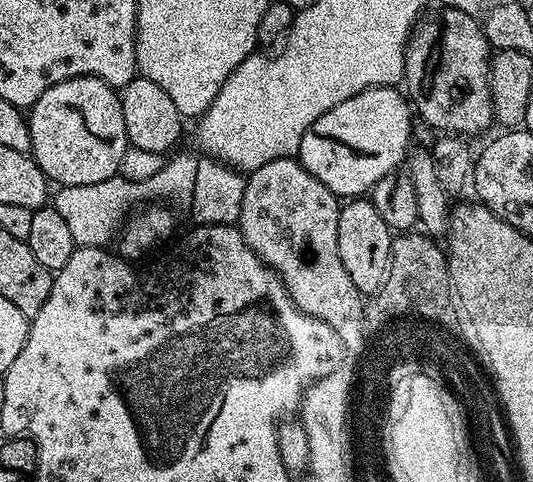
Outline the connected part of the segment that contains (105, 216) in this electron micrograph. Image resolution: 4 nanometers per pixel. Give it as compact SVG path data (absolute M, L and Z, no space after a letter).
M208 156L198 157L195 168L195 192L181 188L177 182L161 182L161 173L155 172L147 180L132 182L123 177L99 180L99 184L63 186L52 195L51 205L69 225L71 236L78 246L104 246L118 237L131 212L146 204L168 204L174 211L185 210L193 202L193 222L203 226L234 225L243 208L246 175L232 166Z

